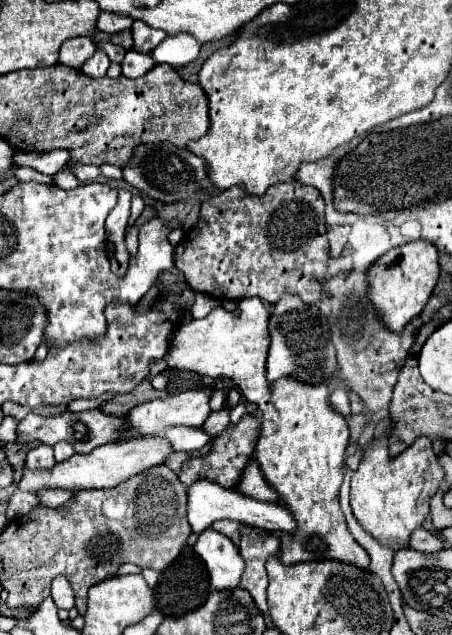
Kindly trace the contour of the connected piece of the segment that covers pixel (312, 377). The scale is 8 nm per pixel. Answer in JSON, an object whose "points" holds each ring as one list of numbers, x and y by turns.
{"points":[[283,293,283,297,273,305,269,317,269,353,267,353,267,381,277,381,281,377,293,377,309,385,321,385,323,381,331,387,345,389,349,393,349,403,353,413,363,411,363,403,355,391,351,391,339,377,339,365,335,361,335,349,329,337,327,317,317,309,317,305,307,305,299,297]]}

